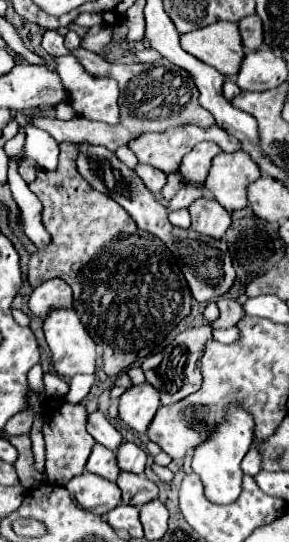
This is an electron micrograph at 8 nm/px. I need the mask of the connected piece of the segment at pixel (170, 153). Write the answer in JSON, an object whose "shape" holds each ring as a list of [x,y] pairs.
{"shape":[[[216,124],[210,126],[210,128],[178,126],[178,128],[168,128],[166,132],[160,132],[160,134],[156,134],[156,132],[146,132],[146,134],[136,136],[134,140],[130,140],[130,142],[128,142],[128,148],[136,154],[138,162],[148,164],[148,166],[154,166],[154,168],[170,174],[170,172],[176,172],[176,170],[178,170],[178,164],[180,164],[182,156],[184,156],[186,152],[190,152],[190,148],[194,148],[194,144],[202,141],[213,141],[219,145],[224,152],[240,151],[240,143],[236,138],[230,136],[230,134],[226,134],[226,132],[222,132],[222,128],[218,128]]]}

